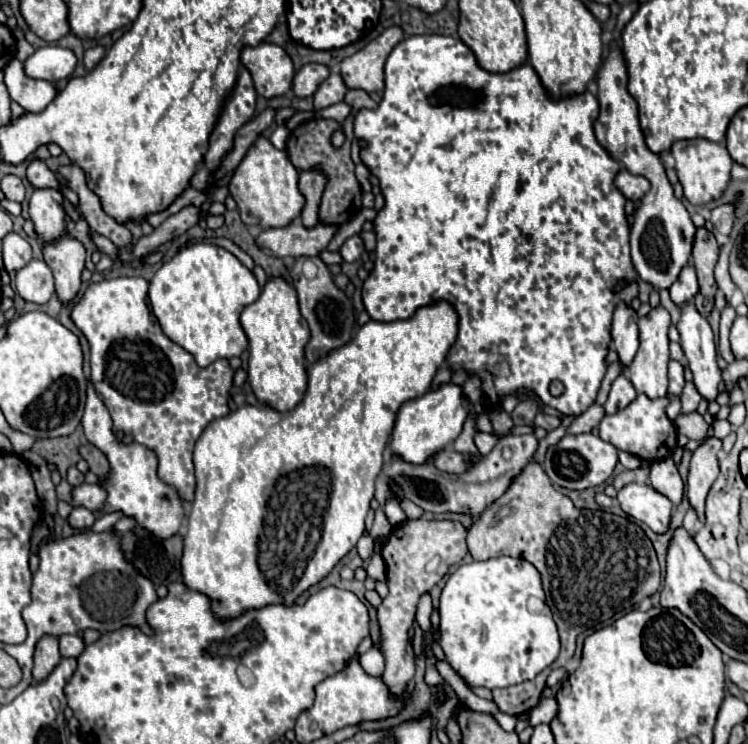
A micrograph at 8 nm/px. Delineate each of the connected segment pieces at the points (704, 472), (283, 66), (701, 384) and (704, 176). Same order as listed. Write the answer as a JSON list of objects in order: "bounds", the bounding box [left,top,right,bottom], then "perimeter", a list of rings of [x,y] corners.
[{"bounds":[688,437,722,519],"perimeter":[[[706,437],[698,449],[692,453],[690,475],[688,475],[688,499],[696,509],[698,517],[704,519],[704,501],[718,477],[718,451],[722,449],[722,441],[716,437]]]},{"bounds":[242,43,294,97],"perimeter":[[[260,43],[242,51],[242,65],[252,73],[256,93],[262,97],[284,95],[292,89],[294,65],[288,53],[274,43]]]},{"bounds":[676,301,722,401],"perimeter":[[[686,301],[686,305],[680,307],[680,321],[676,327],[680,333],[680,345],[694,373],[694,383],[700,395],[708,401],[714,401],[722,377],[716,365],[714,335],[706,317],[698,313],[692,301]]]},{"bounds":[670,139,732,205],"perimeter":[[[708,139],[676,141],[670,147],[670,153],[676,159],[674,169],[676,169],[678,181],[684,189],[684,197],[690,203],[702,205],[702,203],[708,203],[712,199],[718,199],[722,195],[722,191],[726,189],[726,185],[730,181],[730,167],[732,167],[732,157],[722,143],[708,141]]]}]

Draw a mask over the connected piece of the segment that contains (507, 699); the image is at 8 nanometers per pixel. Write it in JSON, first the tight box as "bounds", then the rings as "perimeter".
{"bounds":[494,669,550,715],"perimeter":[[[550,669],[542,671],[532,681],[524,681],[524,683],[504,687],[504,689],[494,689],[494,701],[500,707],[500,711],[518,715],[518,713],[524,713],[524,711],[530,711],[532,707],[536,707],[540,701],[540,693],[546,687],[548,673],[550,673]]]}

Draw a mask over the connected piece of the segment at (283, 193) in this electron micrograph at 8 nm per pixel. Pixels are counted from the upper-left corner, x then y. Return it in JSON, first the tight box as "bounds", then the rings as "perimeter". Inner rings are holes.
{"bounds":[228,137,304,229],"perimeter":[[[258,137],[246,151],[240,165],[234,169],[228,183],[228,191],[234,197],[240,217],[246,225],[258,225],[262,229],[284,227],[296,219],[304,207],[304,197],[298,189],[298,171],[290,163],[284,151],[278,151],[270,139]]]}

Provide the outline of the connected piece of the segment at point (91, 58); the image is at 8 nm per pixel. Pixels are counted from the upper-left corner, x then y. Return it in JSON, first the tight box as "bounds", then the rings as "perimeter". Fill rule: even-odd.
{"bounds":[84,45,106,71],"perimeter":[[[96,45],[96,47],[90,47],[88,51],[84,51],[84,65],[86,65],[86,69],[88,71],[94,69],[94,65],[104,57],[104,53],[106,53],[106,47],[102,47],[102,45]]]}

